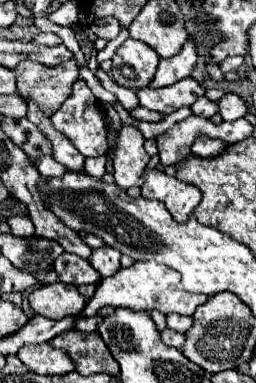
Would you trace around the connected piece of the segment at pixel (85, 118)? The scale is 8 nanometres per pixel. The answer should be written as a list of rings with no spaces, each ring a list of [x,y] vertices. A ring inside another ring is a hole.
[[[86,81],[74,83],[74,93],[56,111],[56,129],[66,135],[84,157],[100,157],[108,151],[106,125],[100,103]]]

